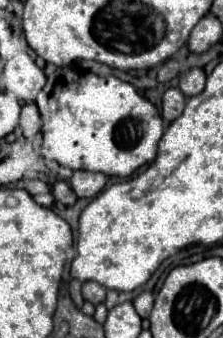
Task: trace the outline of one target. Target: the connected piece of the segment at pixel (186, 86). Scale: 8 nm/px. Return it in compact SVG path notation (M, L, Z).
M189 69L189 71L181 77L181 81L179 81L179 89L181 89L187 97L193 97L193 95L203 93L205 81L207 81L207 75L205 75L203 69Z

